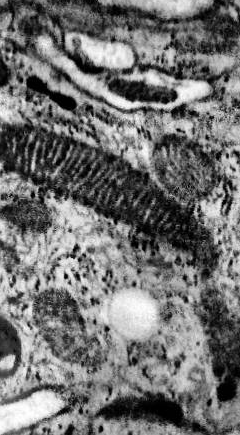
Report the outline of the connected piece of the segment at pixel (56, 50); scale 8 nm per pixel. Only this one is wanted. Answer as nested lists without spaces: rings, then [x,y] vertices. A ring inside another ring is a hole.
[[[33,30],[31,32],[31,44],[33,44],[33,54],[37,54],[39,58],[51,62],[59,72],[63,72],[67,78],[71,78],[71,82],[85,90],[87,94],[105,100],[107,104],[119,108],[119,110],[137,110],[137,108],[145,108],[145,110],[157,110],[157,112],[175,112],[181,110],[187,104],[199,102],[199,100],[207,100],[215,94],[213,84],[209,80],[199,80],[199,78],[183,78],[183,76],[175,76],[175,74],[167,74],[163,70],[157,68],[141,68],[135,66],[131,72],[97,72],[97,70],[87,70],[83,66],[79,66],[73,58],[69,58],[63,48],[59,48],[53,40],[51,34],[43,32],[43,30]]]

